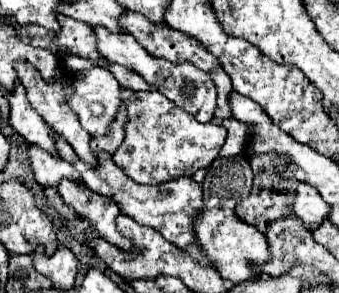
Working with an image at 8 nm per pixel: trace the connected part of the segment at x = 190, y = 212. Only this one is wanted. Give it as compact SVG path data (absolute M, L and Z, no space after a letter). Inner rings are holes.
M55 136L55 142L57 142L59 156L63 160L71 162L77 168L77 172L81 174L81 178L89 186L89 190L113 198L117 202L117 206L121 208L121 212L127 214L127 216L131 216L137 224L143 224L143 226L149 226L149 228L159 230L165 240L173 242L179 248L187 248L187 246L191 246L191 244L197 242L193 220L199 218L199 214L203 210L203 186L199 182L195 182L193 178L181 176L181 178L173 178L173 180L161 182L157 186L145 186L145 184L139 184L139 182L131 180L113 162L113 158L109 154L103 154L103 152L97 154L97 158L101 158L101 170L89 170L77 158L77 154L73 154L73 148L63 138L57 138Z

